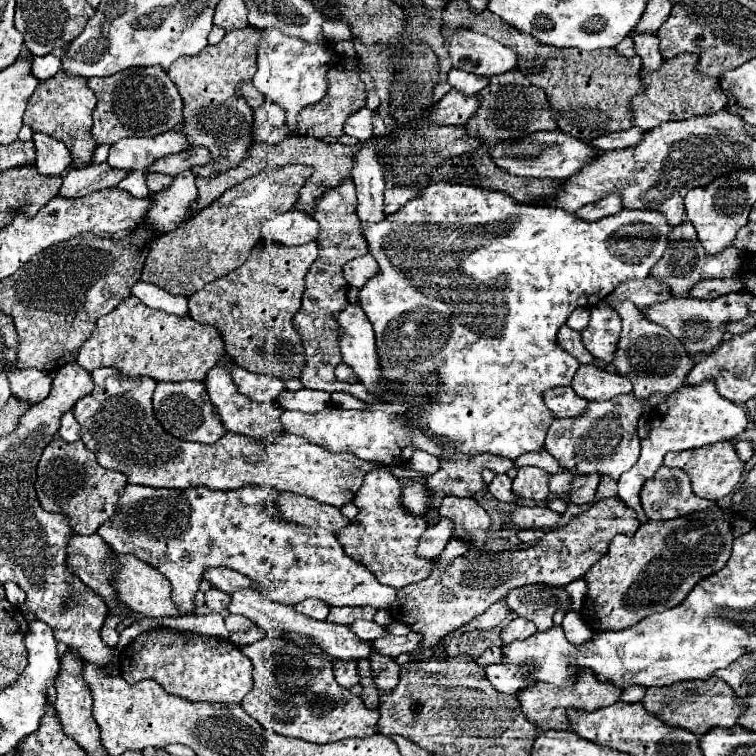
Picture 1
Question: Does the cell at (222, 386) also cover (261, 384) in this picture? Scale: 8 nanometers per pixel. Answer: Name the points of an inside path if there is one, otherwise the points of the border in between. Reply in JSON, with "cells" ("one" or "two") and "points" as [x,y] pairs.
{"cells":"two","points":[[228,361],[231,378],[242,395],[246,395],[248,399],[253,399],[258,403],[277,402]]}

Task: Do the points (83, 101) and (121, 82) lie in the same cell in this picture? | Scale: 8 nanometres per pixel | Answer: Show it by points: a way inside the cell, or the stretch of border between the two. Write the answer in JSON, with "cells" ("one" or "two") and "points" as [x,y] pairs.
{"cells":"two","points":[[87,78],[87,86],[94,92],[97,99],[96,108],[92,115],[93,125],[90,129],[90,135],[94,138],[97,146]]}

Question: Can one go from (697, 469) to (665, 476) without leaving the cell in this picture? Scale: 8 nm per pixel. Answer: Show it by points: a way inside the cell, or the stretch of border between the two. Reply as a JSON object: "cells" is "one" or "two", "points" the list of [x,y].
{"cells":"two","points":[[663,464],[668,467],[683,469],[690,476],[692,491],[699,498],[716,502]]}

